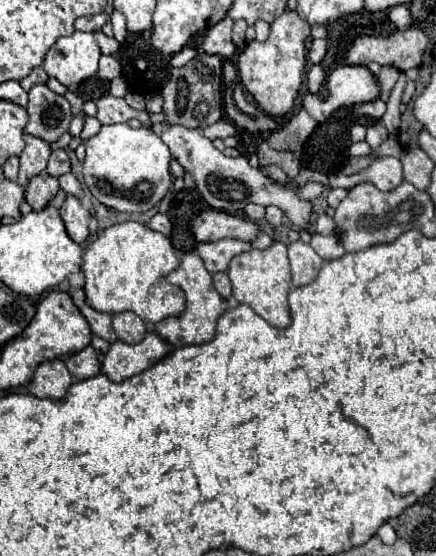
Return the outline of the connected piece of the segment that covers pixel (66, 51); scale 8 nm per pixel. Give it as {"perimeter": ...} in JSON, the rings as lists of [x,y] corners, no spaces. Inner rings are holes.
{"perimeter":[[[74,31],[68,37],[60,37],[46,53],[42,69],[56,77],[62,85],[70,87],[92,77],[98,71],[100,47],[94,33]]]}

